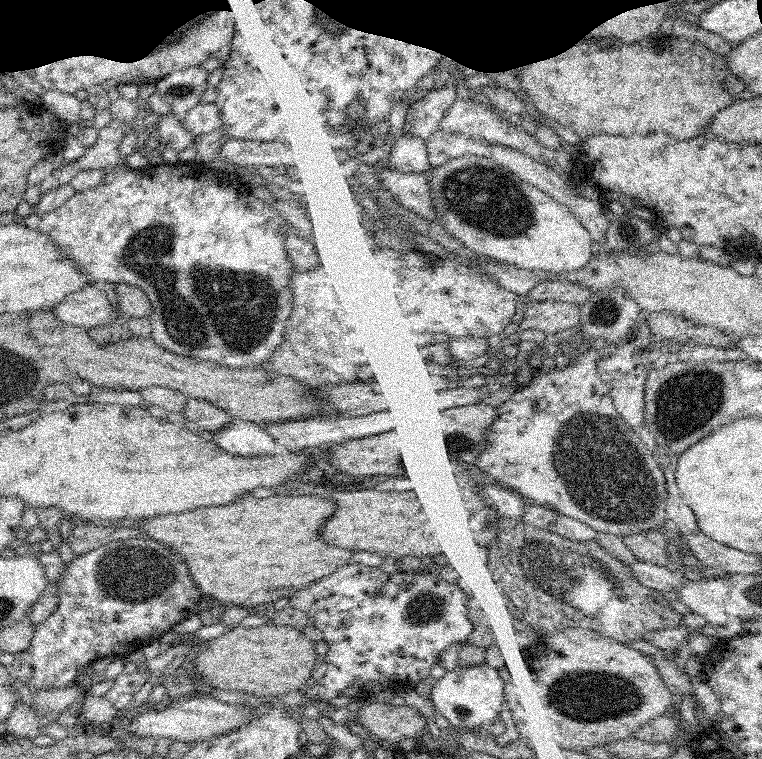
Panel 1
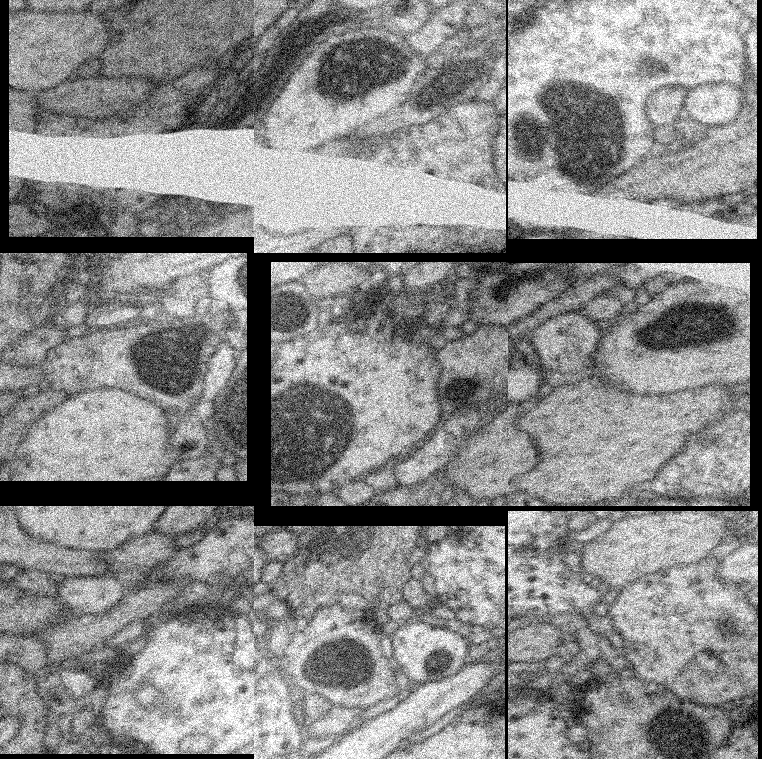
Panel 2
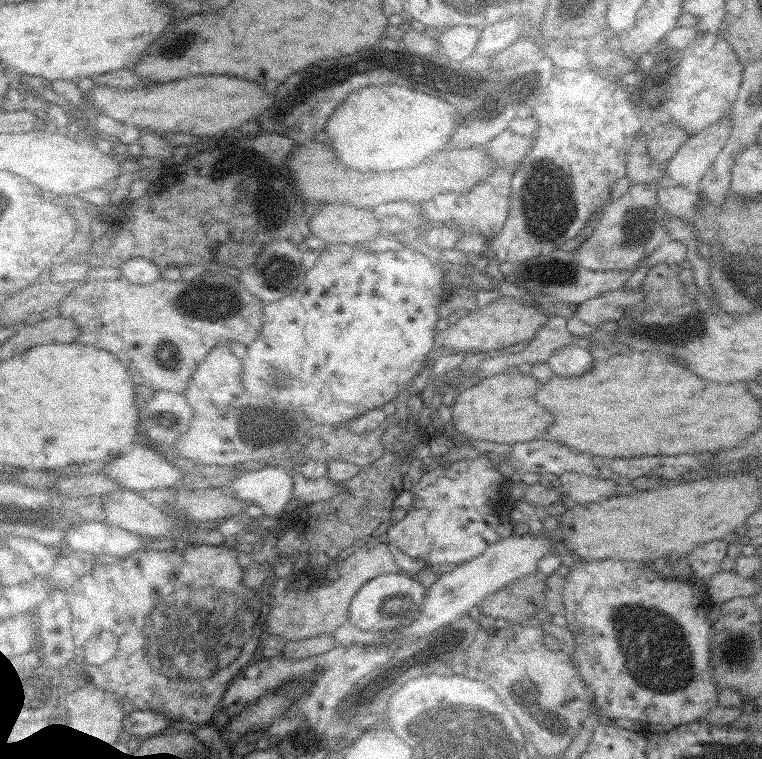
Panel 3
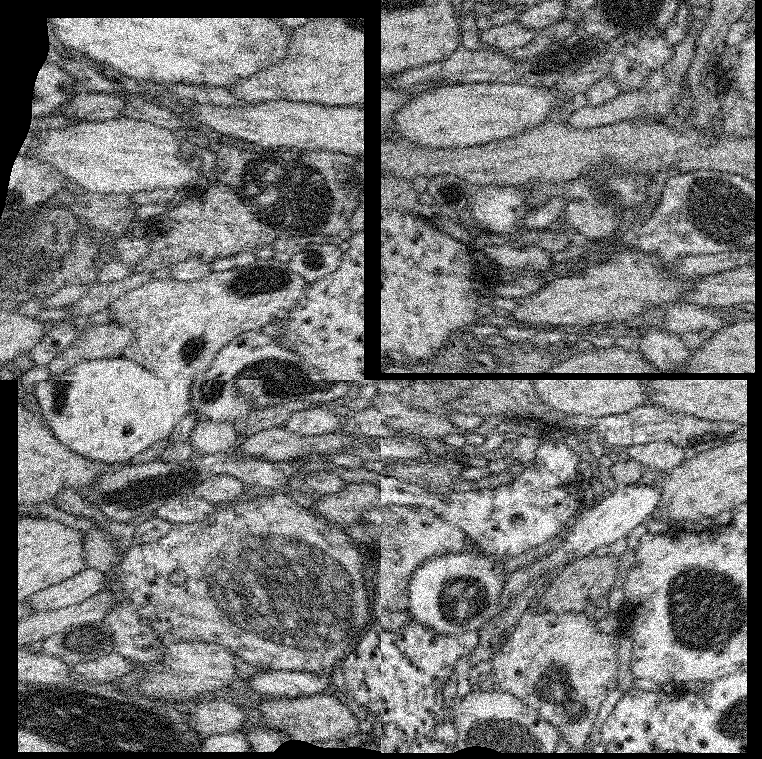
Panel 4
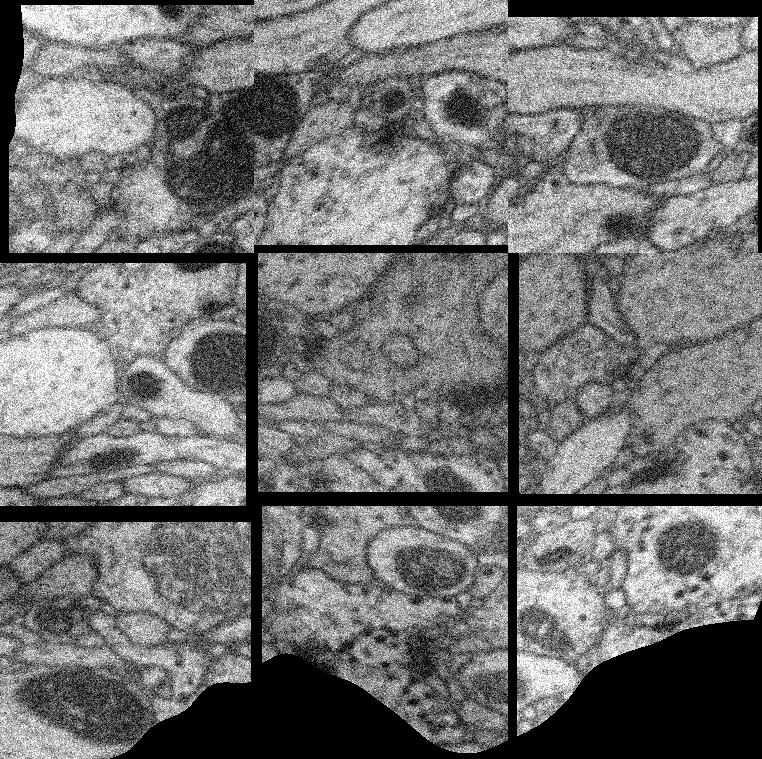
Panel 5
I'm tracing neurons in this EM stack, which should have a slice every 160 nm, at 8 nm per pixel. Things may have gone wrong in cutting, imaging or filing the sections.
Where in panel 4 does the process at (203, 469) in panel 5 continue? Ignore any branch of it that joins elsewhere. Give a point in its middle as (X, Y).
(219, 488)

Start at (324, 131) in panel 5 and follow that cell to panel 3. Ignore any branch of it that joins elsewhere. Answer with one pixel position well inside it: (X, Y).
(345, 224)

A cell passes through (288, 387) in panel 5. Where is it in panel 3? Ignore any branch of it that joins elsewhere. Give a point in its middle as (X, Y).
(271, 488)

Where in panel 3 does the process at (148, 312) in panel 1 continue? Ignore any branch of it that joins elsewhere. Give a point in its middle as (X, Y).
(662, 143)

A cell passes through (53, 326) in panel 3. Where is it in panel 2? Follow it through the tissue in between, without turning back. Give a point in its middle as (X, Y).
(13, 428)

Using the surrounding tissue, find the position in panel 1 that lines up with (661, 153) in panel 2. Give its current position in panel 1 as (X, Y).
(127, 339)

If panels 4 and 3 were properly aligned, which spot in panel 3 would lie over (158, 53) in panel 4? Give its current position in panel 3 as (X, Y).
(114, 55)

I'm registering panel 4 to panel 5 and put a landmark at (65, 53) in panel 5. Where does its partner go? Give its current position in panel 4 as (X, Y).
(155, 97)

